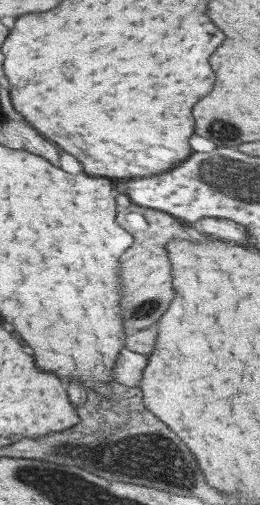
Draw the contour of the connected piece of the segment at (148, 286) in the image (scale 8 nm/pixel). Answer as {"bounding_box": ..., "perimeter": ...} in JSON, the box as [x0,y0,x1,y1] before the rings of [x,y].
{"bounding_box":[116,202,194,335],"perimeter":[[[130,202],[128,206],[119,206],[116,212],[118,226],[126,228],[133,236],[133,243],[118,260],[120,264],[120,280],[122,280],[122,322],[126,334],[131,335],[134,330],[146,329],[154,326],[157,320],[166,312],[174,292],[170,284],[170,264],[166,258],[164,246],[172,238],[194,238],[192,231],[185,223],[162,211],[139,207]]]}

